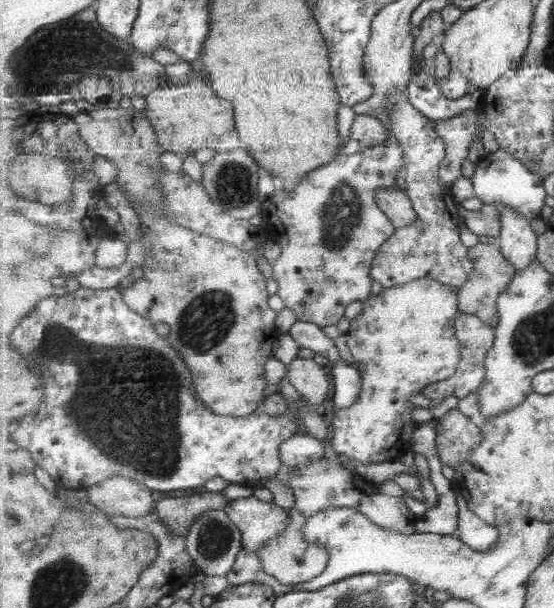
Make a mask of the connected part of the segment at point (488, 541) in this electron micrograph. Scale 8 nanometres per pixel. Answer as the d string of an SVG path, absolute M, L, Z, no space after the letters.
M456 489L456 503L459 505L459 529L458 535L461 543L467 545L476 551L490 551L494 547L494 543L498 541L498 528L486 523L484 519L480 519L468 507L469 500L464 494Z

